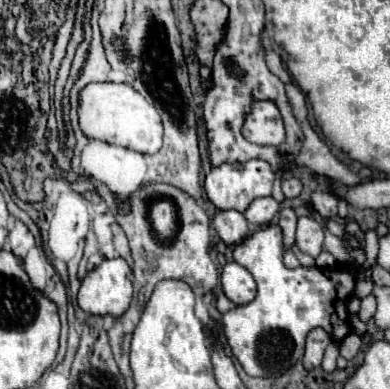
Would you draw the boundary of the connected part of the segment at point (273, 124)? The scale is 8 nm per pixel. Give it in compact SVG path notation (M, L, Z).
M254 102L254 110L246 118L242 132L254 144L262 144L262 146L282 144L284 126L278 108L272 102Z

